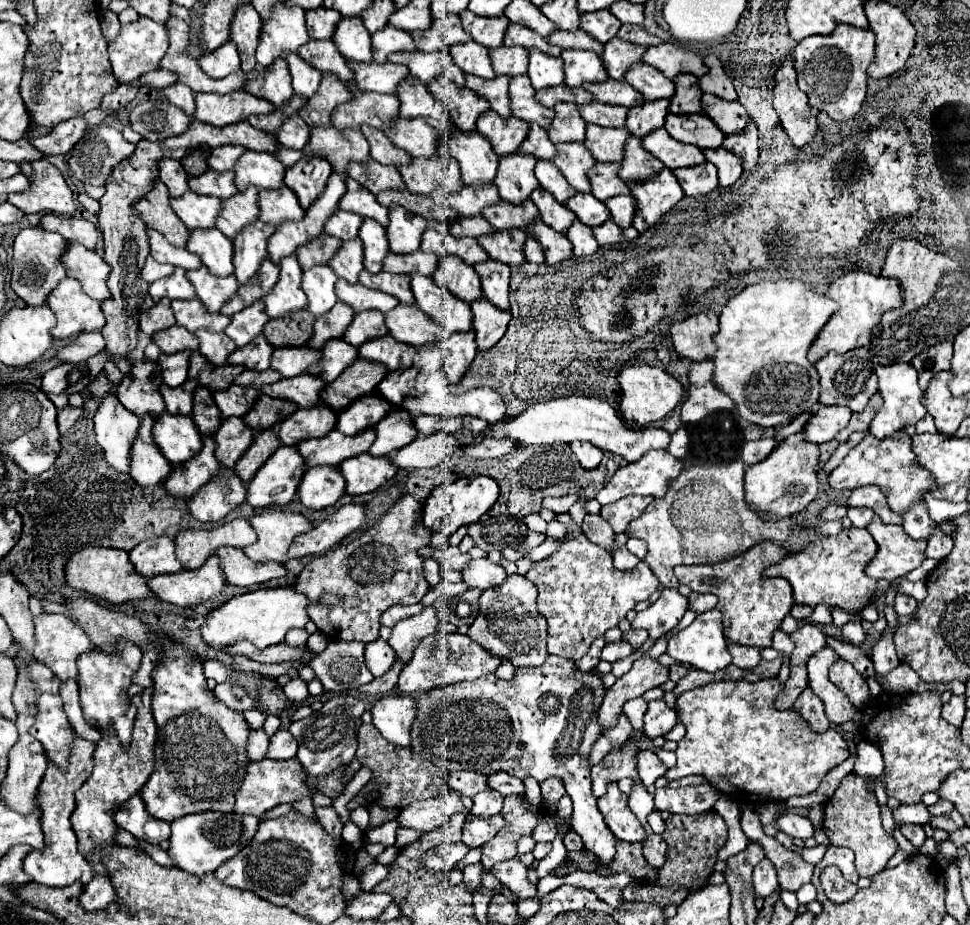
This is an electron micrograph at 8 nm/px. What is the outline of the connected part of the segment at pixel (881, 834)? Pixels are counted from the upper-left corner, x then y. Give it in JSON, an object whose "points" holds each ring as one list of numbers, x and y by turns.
{"points":[[854,773,844,777,834,795,824,803,824,831,830,837,832,845,842,845,854,851,856,871,860,877,872,877,874,873,886,869,886,863,898,851,896,839,882,827,874,793,868,791,866,781]]}

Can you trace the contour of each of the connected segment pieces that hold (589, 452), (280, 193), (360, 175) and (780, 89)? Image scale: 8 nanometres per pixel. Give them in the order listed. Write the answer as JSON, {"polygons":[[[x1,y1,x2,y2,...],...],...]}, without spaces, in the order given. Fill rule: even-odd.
{"polygons":[[[574,441,574,443,570,443,570,449,574,451,574,455,578,457,578,461,584,469,594,469,602,461,602,449,598,449,596,445]],[[284,185,278,191,260,191,260,219,274,227,284,221,302,221,304,209,300,207,296,195]],[[368,161,364,165,350,165,348,175,352,179,356,179,360,185,364,185,370,193,378,195,386,189,398,189,398,191,406,191,406,185,398,173,398,169,390,169,386,165,378,165,376,161]],[[784,57,782,67,776,73,774,107,780,115,780,125,794,147,802,149,816,137,818,123,806,101,806,93,802,93,796,85,794,57]]]}

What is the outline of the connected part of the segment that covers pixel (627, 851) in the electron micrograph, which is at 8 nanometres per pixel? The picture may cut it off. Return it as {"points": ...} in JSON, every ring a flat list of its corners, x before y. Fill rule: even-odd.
{"points":[[618,841,618,853,614,857,614,865,610,865,614,873,630,871,638,881,654,881,654,873,646,869,646,861,642,857,642,845]]}

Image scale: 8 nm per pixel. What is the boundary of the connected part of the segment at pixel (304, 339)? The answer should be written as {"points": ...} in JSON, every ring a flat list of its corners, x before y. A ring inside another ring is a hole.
{"points":[[306,309,302,313,294,313,294,317,284,319,270,319,264,329,266,341,276,347,304,347,312,337,314,329,314,315]]}

